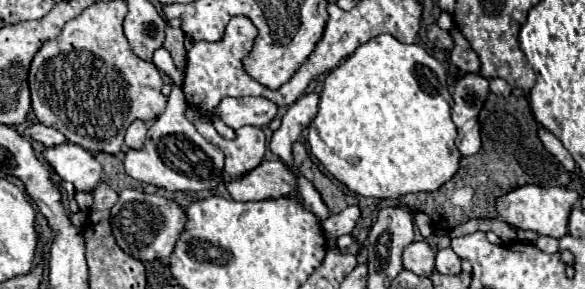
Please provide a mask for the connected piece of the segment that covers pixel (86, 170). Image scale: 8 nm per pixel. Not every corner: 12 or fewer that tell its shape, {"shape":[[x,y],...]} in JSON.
{"shape":[[80,145],[46,147],[42,157],[76,191],[92,191],[102,165]]}

